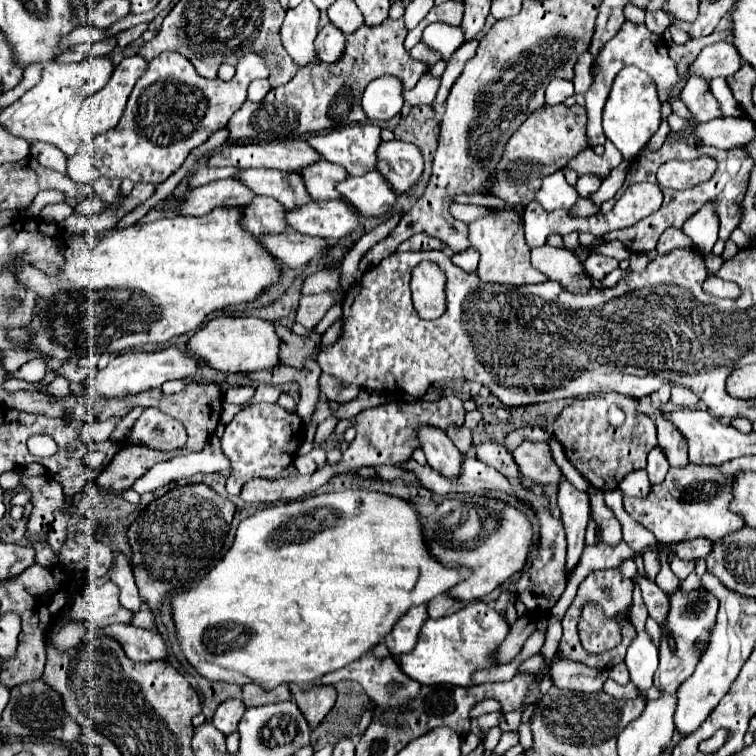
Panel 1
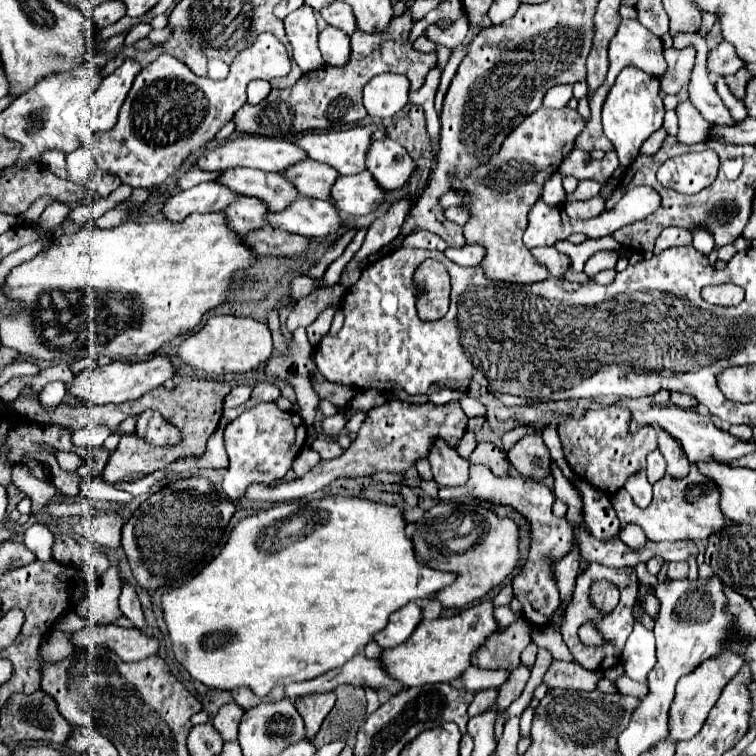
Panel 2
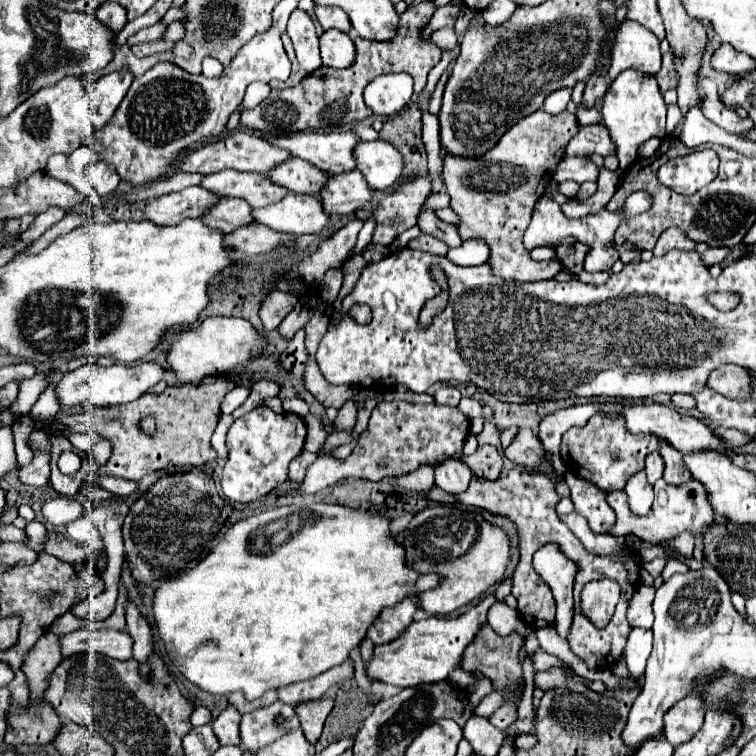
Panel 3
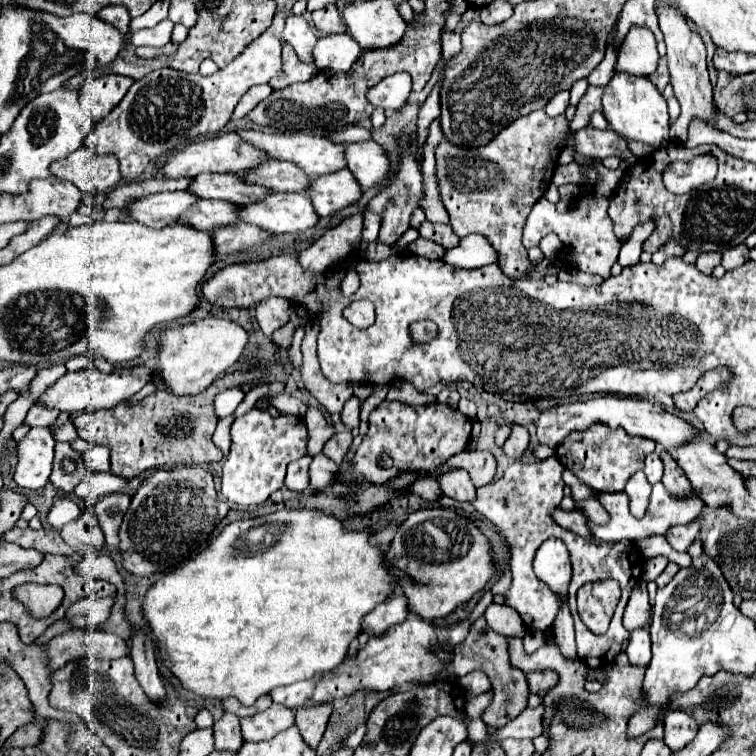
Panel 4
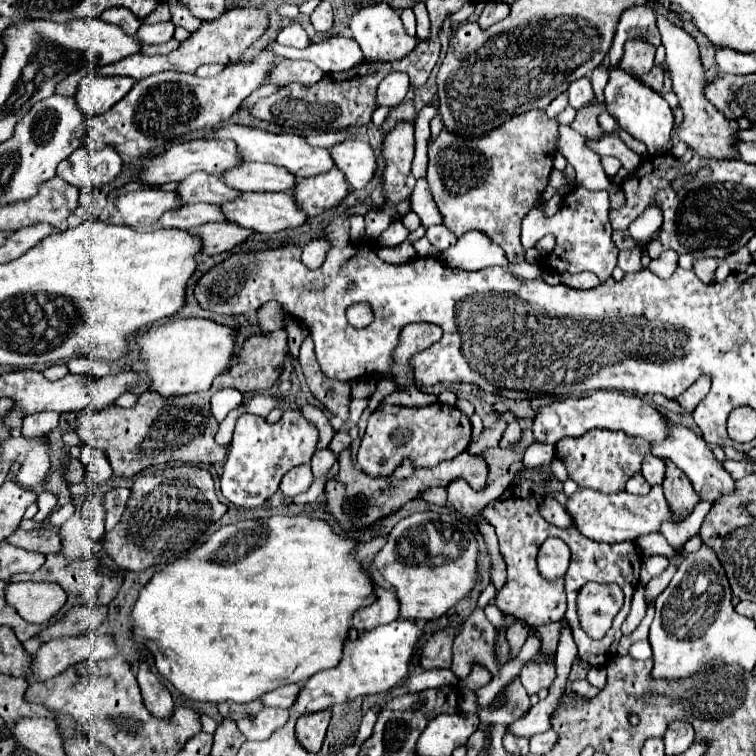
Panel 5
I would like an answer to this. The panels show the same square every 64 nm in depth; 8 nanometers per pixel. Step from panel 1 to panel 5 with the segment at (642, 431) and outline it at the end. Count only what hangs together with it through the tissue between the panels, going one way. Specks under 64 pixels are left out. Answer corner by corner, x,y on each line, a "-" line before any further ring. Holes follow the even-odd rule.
596,428
592,432
586,432
578,438
564,438
560,444
556,444
556,456
566,466
568,476
580,486
598,490
604,494
622,492
628,478
642,468
644,456
650,452
650,444
640,438
628,438
624,432
616,430
604,430

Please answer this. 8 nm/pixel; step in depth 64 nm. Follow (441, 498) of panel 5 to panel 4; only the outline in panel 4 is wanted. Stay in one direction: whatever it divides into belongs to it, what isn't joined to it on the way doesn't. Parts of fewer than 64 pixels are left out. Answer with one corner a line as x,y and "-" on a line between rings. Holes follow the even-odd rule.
430,474
416,476
408,490
414,492
414,494
418,494
418,496
422,496
424,500
438,500
438,496
442,494
442,492
440,492
440,486
436,484
436,480
434,480

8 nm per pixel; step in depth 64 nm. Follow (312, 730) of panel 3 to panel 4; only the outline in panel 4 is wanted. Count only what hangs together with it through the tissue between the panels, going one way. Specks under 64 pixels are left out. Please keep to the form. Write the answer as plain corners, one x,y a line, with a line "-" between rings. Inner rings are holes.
322,702
322,704
310,704
310,706
302,706
296,710
296,726
300,728
300,734
304,738
304,742
308,742
308,746
316,748
326,722
330,718
332,712
332,702

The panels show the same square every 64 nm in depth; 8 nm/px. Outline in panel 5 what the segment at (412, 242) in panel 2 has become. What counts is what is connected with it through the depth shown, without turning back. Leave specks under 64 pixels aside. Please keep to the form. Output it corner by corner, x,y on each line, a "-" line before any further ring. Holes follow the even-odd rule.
426,236
420,238
420,240
416,240
416,242
414,242
414,248
416,248
416,254
422,256
422,258
424,258
424,256
438,256
438,254
440,254
440,252
428,242

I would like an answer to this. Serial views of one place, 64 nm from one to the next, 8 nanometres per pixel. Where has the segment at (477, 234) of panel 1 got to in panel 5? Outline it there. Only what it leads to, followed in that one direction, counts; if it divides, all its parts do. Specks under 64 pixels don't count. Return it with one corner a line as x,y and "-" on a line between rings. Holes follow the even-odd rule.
532,110
526,114
508,120
500,128
492,130
484,138
476,140
460,140
446,130
438,138
430,138
428,142
428,182
434,194
434,200
444,216
444,226
448,226
456,236
466,234
468,230
484,232
494,244
498,244
510,264
524,262
524,248
520,244
520,224
522,218
534,208
534,202
548,186
548,178
552,172
552,162
556,154
558,142
558,120
552,120
544,114
544,110

